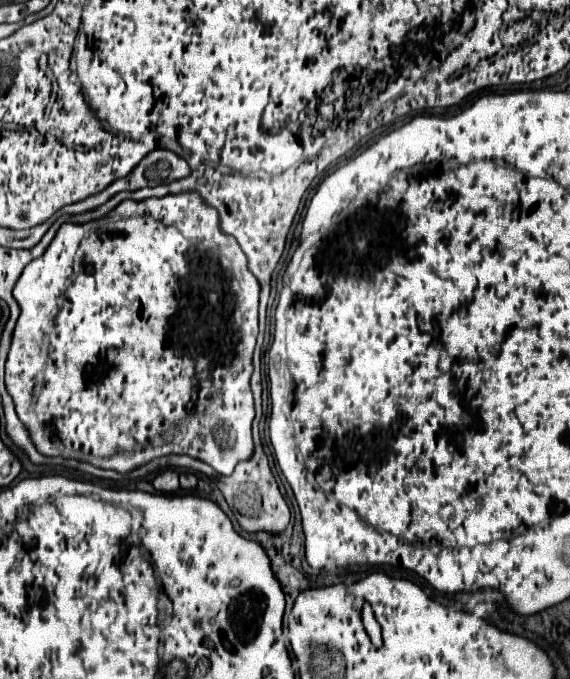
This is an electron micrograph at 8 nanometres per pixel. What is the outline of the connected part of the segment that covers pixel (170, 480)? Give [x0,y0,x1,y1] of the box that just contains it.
[153,470,179,494]

